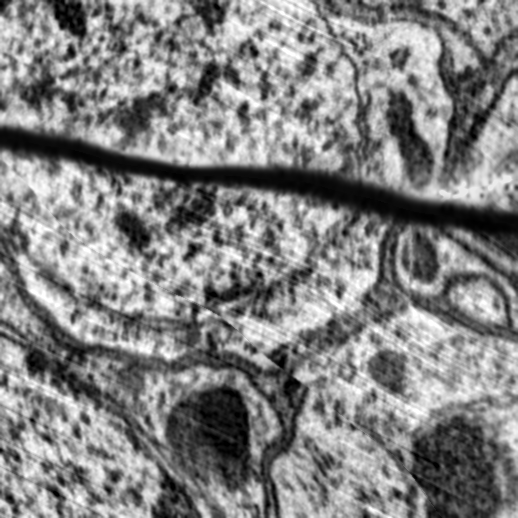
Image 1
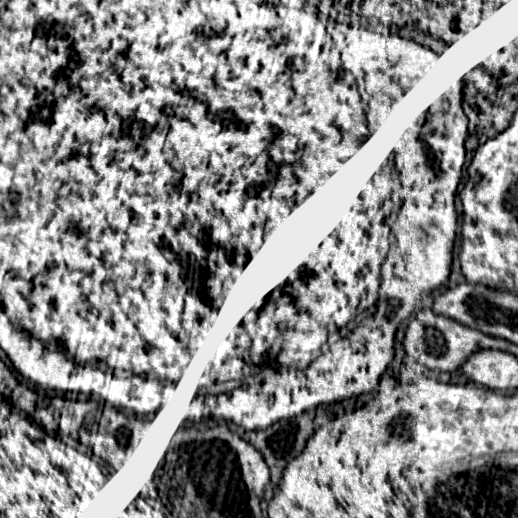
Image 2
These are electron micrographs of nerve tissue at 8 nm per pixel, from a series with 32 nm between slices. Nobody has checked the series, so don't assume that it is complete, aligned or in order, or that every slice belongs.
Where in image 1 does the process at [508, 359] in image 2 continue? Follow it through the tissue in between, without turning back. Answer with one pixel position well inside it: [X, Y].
[481, 301]

